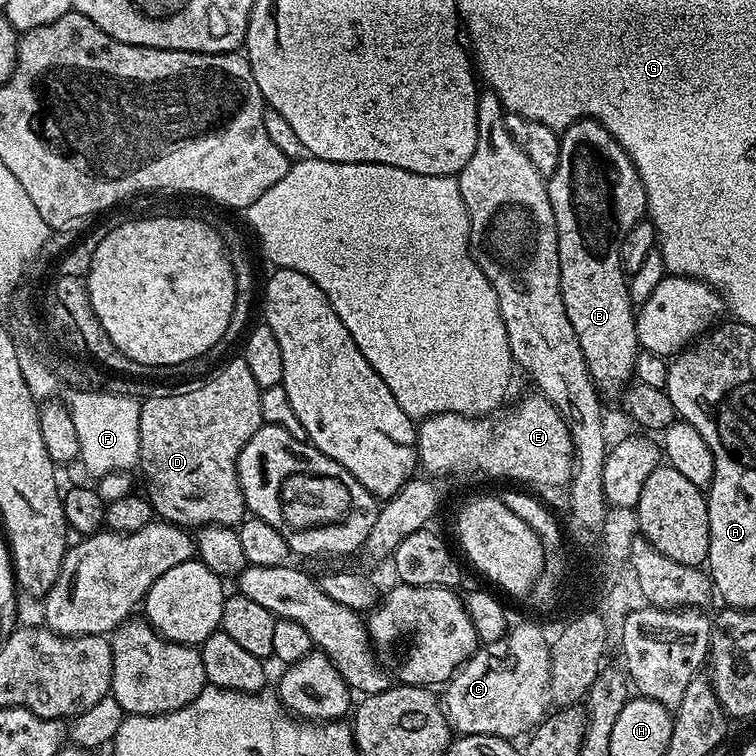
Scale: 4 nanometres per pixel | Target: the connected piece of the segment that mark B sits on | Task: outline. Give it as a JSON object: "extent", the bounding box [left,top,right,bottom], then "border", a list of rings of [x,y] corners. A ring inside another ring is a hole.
{"extent":[547,119,648,397],"border":[[[582,119],[576,120],[569,128],[563,129],[560,138],[560,165],[554,174],[547,177],[548,197],[550,206],[554,210],[554,222],[558,230],[558,264],[560,266],[560,293],[562,302],[566,306],[566,318],[570,318],[570,326],[574,326],[574,334],[578,334],[578,346],[582,346],[582,354],[586,358],[586,366],[590,370],[592,380],[596,384],[596,390],[601,397],[608,396],[619,397],[621,393],[628,388],[630,381],[633,379],[634,362],[636,353],[640,351],[640,339],[636,337],[636,317],[632,303],[632,295],[628,293],[629,277],[624,271],[622,263],[622,253],[624,251],[624,238],[628,231],[636,225],[639,220],[645,219],[648,203],[646,202],[646,190],[642,186],[642,178],[638,178],[638,170],[634,162],[626,154],[626,150],[616,140],[613,132],[606,130],[598,123],[597,120]]]}

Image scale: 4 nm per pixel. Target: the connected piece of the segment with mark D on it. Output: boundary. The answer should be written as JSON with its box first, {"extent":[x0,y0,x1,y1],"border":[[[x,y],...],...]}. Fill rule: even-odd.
{"extent":[139,358,264,528],"border":[[[242,358],[225,359],[215,370],[199,381],[197,388],[184,388],[181,392],[168,392],[165,396],[152,396],[140,405],[139,471],[144,471],[146,495],[152,503],[153,513],[161,521],[170,524],[203,526],[221,524],[227,528],[239,525],[245,519],[244,495],[238,478],[238,458],[264,423],[260,393],[254,382],[250,366]]]}

